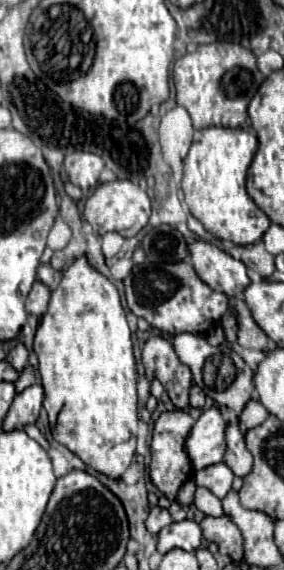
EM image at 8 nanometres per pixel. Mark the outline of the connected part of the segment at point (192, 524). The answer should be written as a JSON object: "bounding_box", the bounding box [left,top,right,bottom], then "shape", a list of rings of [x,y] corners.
{"bounding_box":[157,520,203,554],"shape":[[[183,520],[183,522],[173,522],[171,526],[167,526],[159,532],[157,550],[161,554],[165,554],[173,548],[195,552],[201,546],[201,542],[203,542],[201,526],[195,520]]]}

